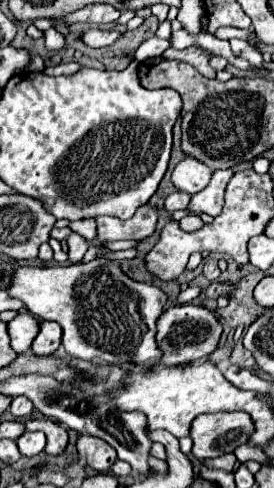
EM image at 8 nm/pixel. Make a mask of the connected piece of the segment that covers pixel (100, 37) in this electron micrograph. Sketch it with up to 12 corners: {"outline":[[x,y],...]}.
{"outline":[[86,30],[82,42],[102,48],[120,38],[118,30]]}

